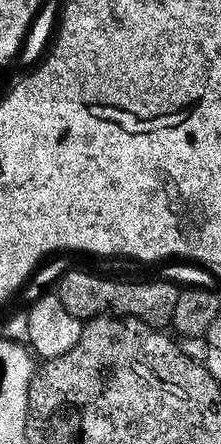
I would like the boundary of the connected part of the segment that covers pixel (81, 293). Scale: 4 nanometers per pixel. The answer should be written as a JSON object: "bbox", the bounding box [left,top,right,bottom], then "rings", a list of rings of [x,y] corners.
{"bbox":[54,271,181,328],"rings":[[[68,271],[60,279],[60,284],[54,287],[54,294],[62,301],[63,307],[81,321],[95,319],[97,315],[133,315],[143,323],[152,327],[167,328],[174,317],[174,305],[178,305],[181,288],[172,283],[163,283],[156,279],[153,283],[123,283],[120,279],[107,279],[104,275],[95,275],[92,271]]]}

